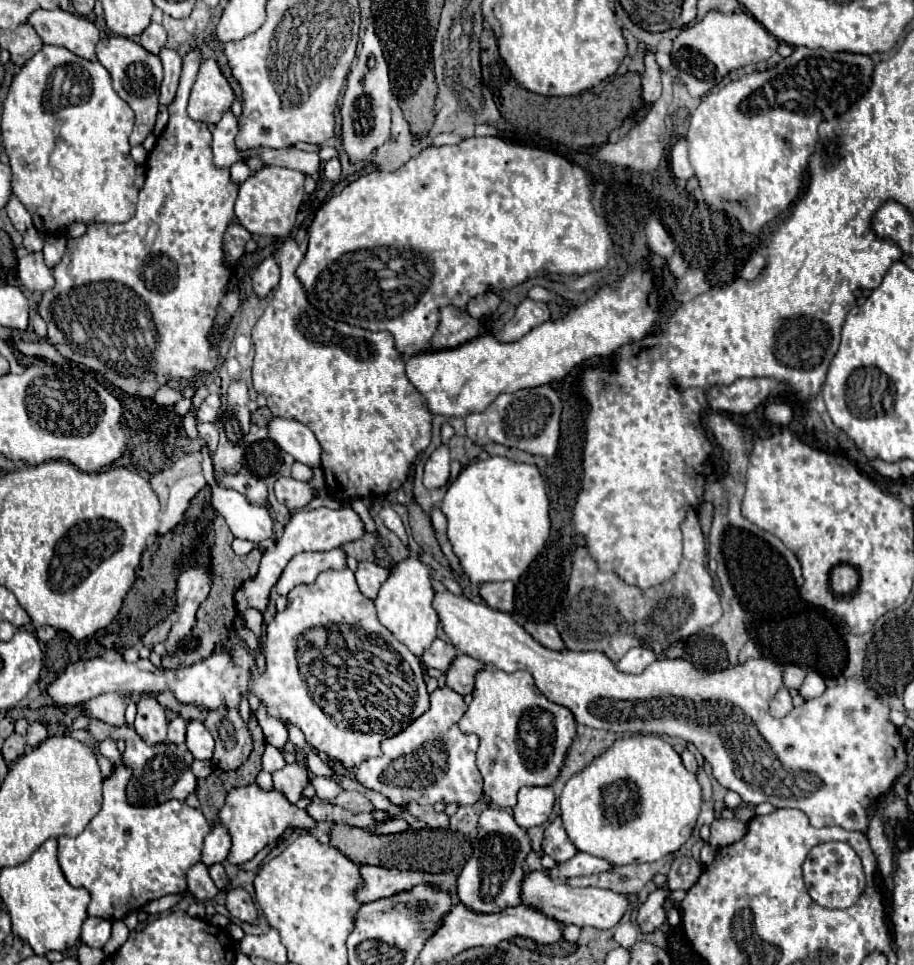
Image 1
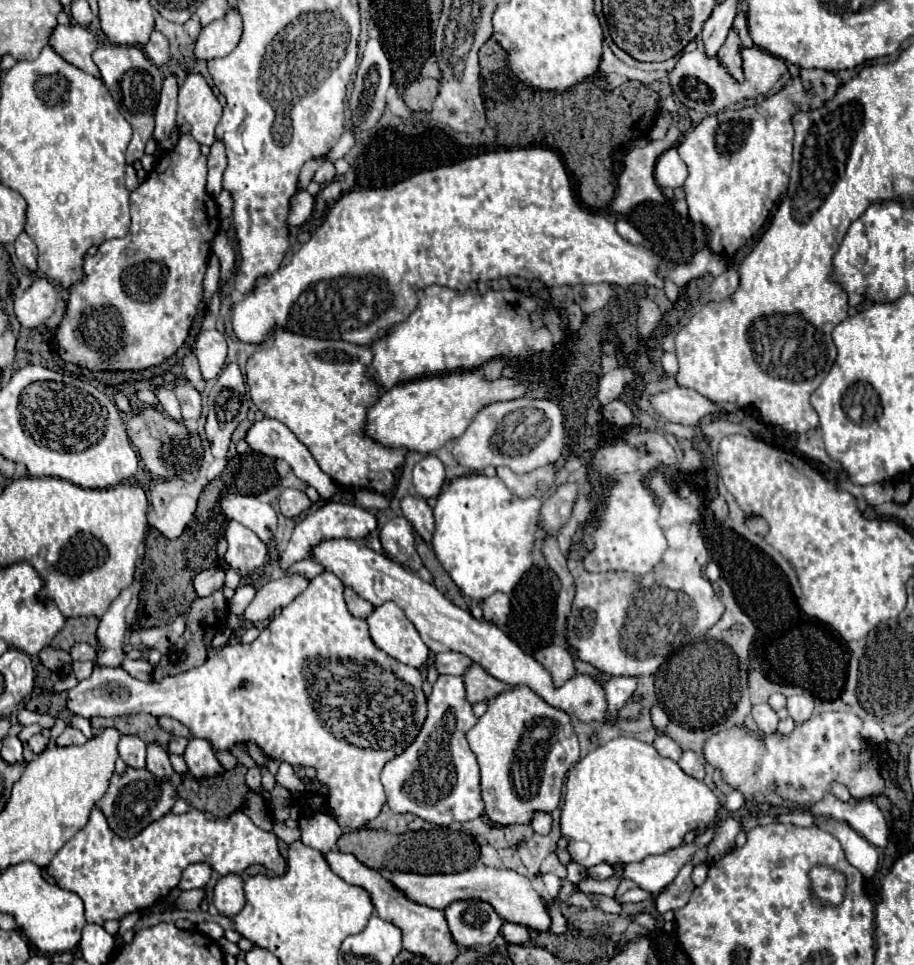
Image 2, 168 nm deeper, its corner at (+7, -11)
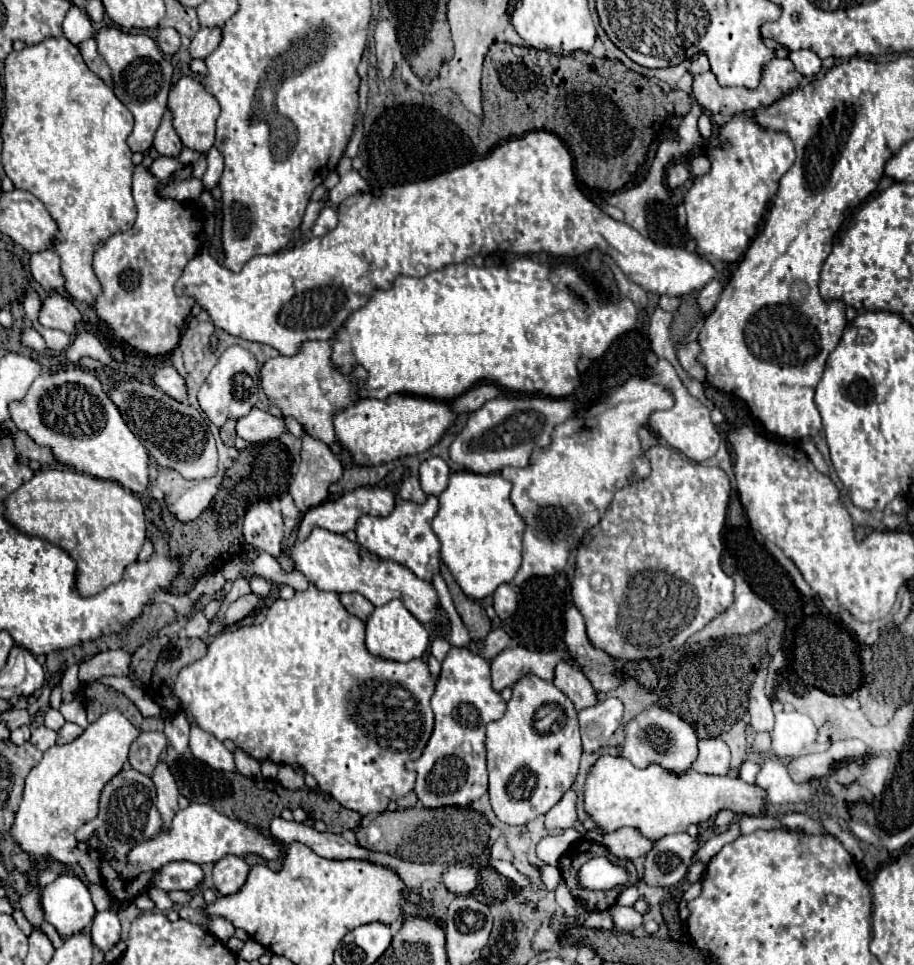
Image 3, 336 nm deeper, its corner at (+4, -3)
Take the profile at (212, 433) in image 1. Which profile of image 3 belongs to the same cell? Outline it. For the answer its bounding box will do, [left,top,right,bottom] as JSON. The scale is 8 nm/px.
[243,501,283,559]

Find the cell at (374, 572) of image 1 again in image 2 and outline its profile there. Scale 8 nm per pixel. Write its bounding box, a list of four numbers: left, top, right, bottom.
[344,589,374,619]

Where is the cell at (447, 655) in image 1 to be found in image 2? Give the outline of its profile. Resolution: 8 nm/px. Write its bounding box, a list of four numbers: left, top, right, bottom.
[434,651,472,675]

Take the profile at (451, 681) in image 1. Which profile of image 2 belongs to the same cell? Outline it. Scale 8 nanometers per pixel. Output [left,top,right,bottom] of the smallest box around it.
[464,663,512,703]

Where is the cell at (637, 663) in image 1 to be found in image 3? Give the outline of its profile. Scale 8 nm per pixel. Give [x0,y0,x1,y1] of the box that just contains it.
[579,697,623,751]

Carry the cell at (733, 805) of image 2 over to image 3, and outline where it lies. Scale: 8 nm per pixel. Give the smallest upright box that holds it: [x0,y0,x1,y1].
[739,761,759,783]

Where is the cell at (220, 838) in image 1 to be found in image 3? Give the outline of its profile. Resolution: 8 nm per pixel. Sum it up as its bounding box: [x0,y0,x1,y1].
[153,861,205,891]

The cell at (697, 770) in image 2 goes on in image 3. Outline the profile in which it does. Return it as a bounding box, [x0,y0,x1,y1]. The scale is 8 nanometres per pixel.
[693,739,729,775]

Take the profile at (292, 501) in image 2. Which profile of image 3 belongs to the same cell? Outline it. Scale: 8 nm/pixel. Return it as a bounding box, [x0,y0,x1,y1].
[289,433,343,513]

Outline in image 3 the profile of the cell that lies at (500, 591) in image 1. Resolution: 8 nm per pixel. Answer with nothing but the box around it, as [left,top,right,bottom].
[493,585,517,619]

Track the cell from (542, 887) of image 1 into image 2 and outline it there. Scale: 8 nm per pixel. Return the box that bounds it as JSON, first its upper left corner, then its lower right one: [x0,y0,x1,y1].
[392,867,550,931]

